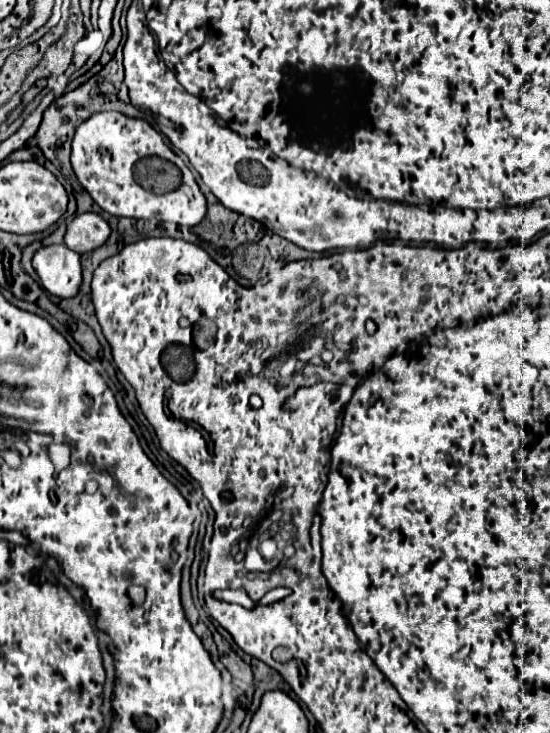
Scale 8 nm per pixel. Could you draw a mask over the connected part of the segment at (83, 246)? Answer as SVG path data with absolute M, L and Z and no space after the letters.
M93 212L79 214L67 226L65 246L71 248L77 254L93 252L95 248L105 244L109 234L111 234L111 228L109 228L109 224L99 214L93 214Z

